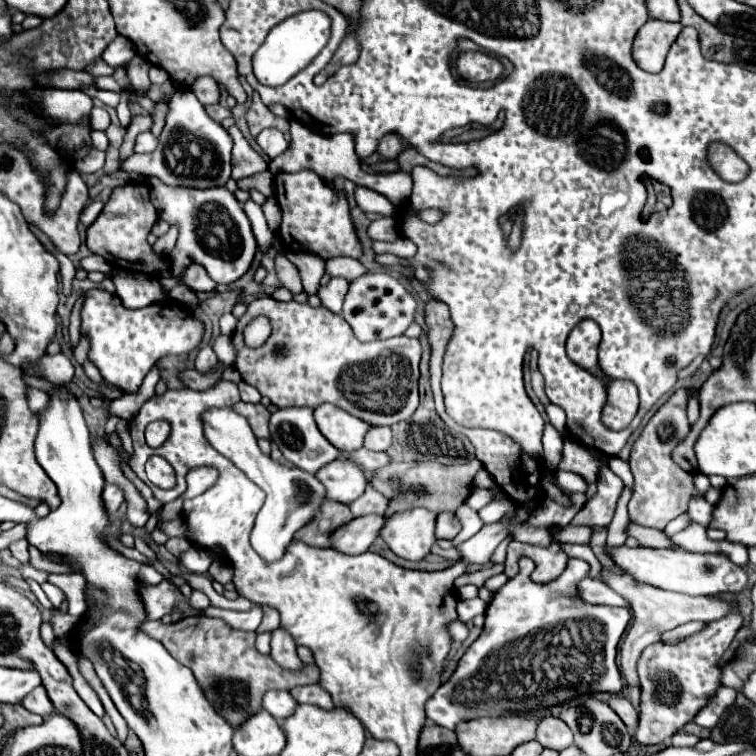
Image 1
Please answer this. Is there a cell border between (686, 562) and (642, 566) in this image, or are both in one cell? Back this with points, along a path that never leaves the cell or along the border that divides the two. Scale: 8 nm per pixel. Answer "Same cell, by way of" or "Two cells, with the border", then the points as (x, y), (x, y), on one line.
Same cell, by way of (664, 569)

